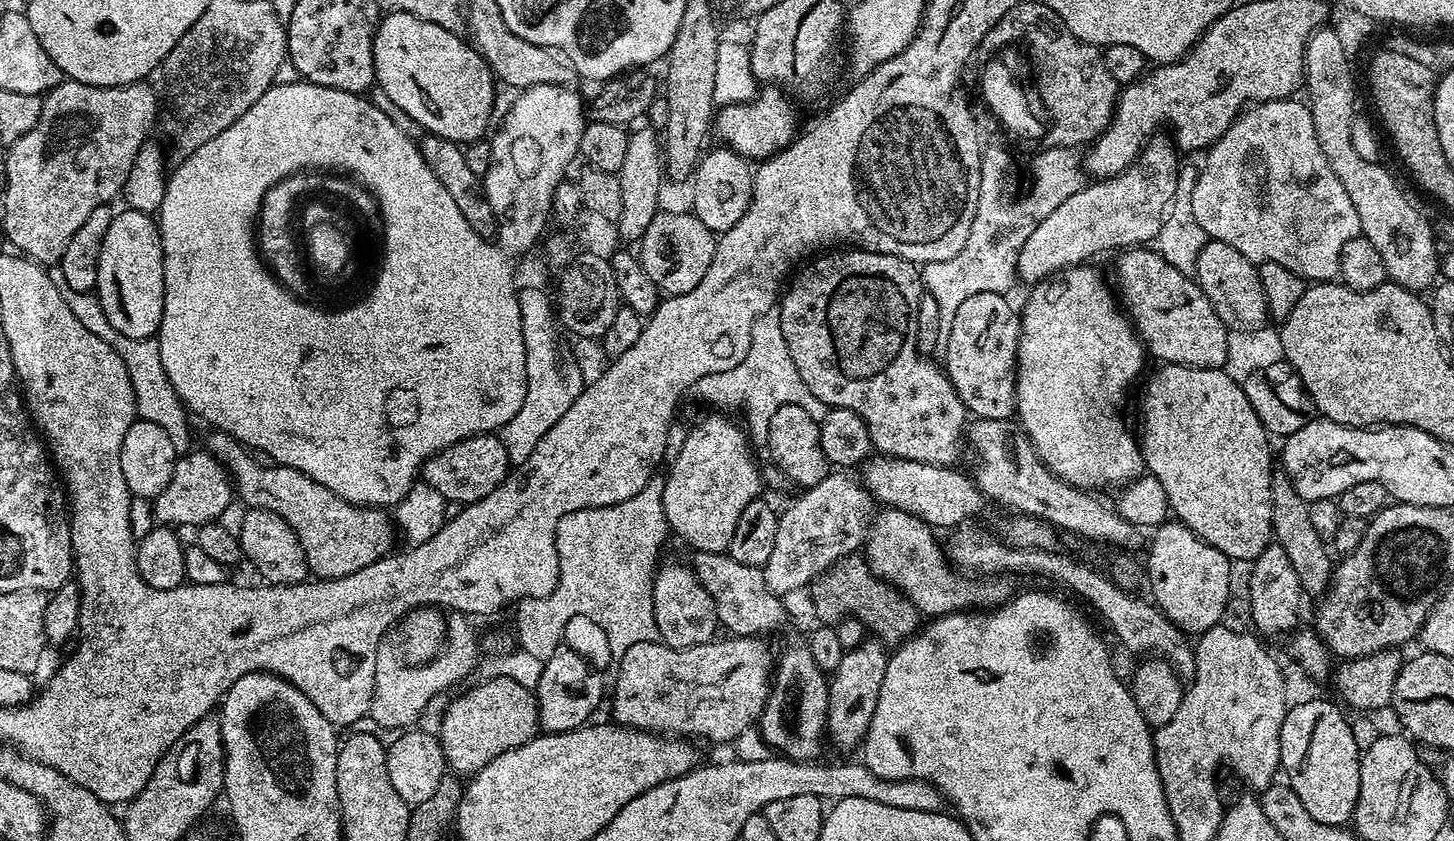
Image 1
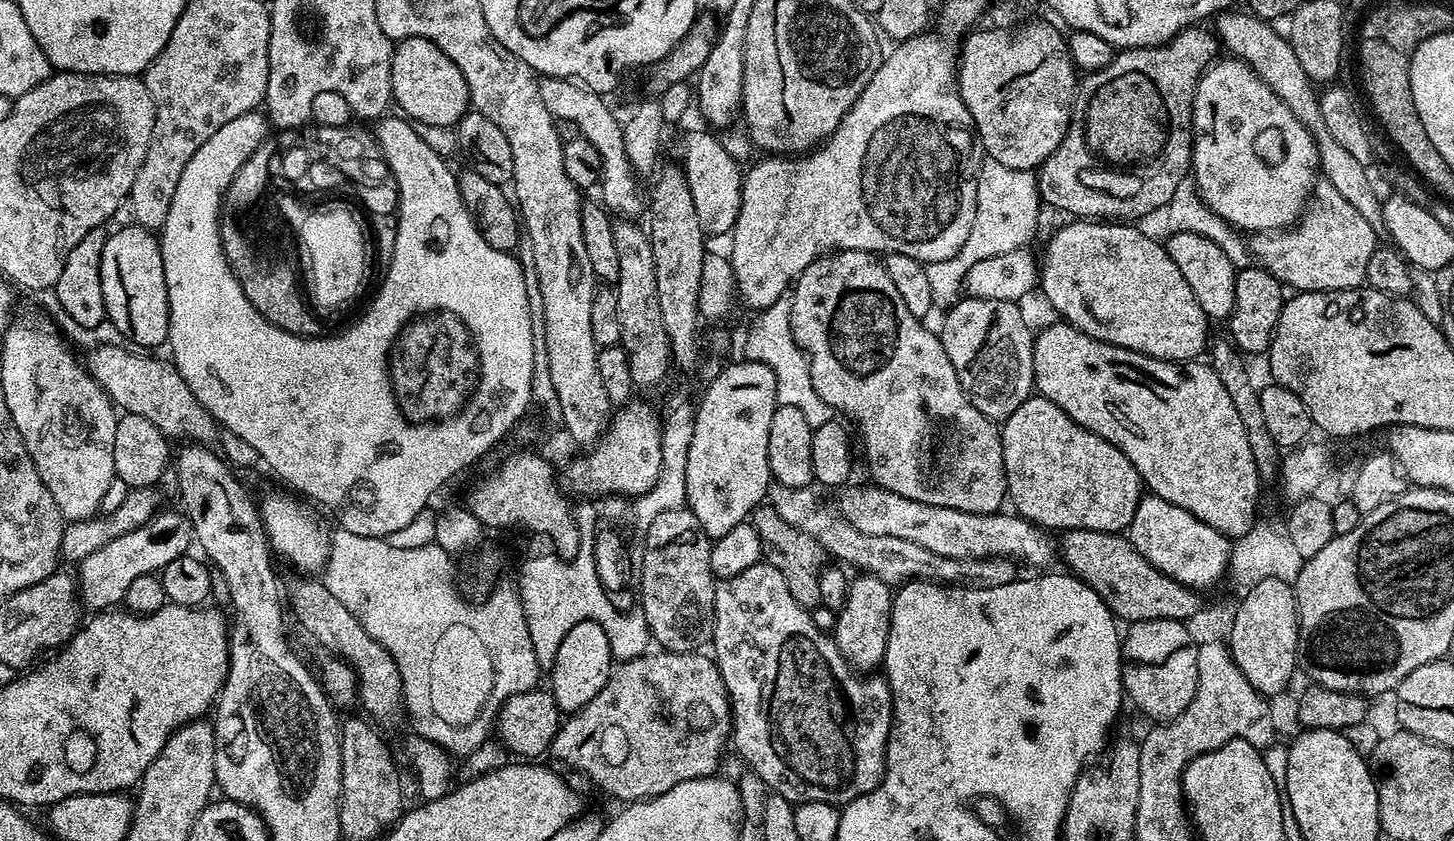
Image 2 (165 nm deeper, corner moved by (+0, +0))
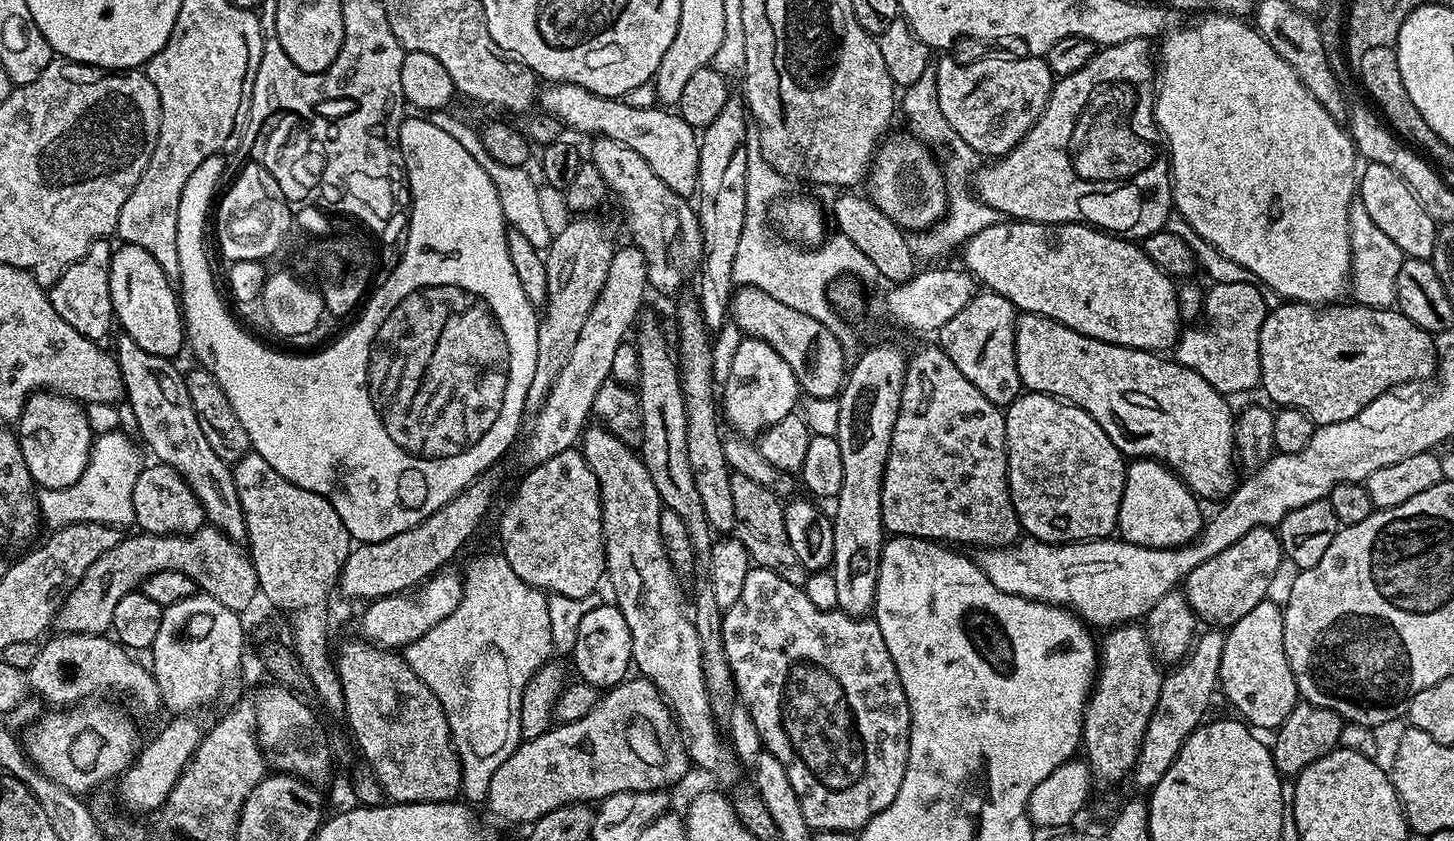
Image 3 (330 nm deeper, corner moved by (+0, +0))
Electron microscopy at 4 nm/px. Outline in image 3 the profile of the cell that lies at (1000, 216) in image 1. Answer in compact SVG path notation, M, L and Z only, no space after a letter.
M928 63L926 69L922 70L922 75L916 82L903 91L900 100L900 110L906 114L906 120L910 126L909 131L928 144L944 146L948 143L952 145L948 148L948 164L946 160L946 179L948 182L948 210L943 220L939 224L927 229L917 231L915 234L908 236L908 245L912 255L920 262L940 262L944 255L951 248L957 250L963 249L974 234L984 232L986 226L994 226L998 223L998 213L990 206L981 202L975 191L966 184L964 171L967 168L975 169L977 167L978 154L962 138L954 135L952 127L943 117L941 106L938 103L938 84L937 68L935 63Z

